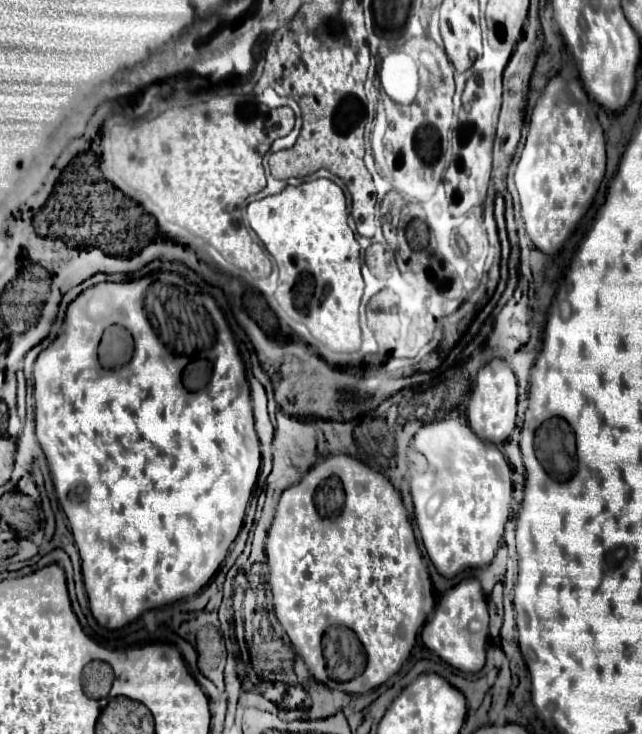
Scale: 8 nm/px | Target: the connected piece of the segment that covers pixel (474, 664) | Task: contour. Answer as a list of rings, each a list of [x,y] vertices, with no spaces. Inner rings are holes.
[[[467,578],[461,584],[447,590],[437,608],[443,610],[443,616],[431,616],[423,630],[421,640],[423,645],[439,654],[445,662],[449,662],[453,668],[459,668],[463,672],[479,672],[486,661],[486,645],[489,638],[489,612],[487,598],[481,590],[481,584],[477,578]],[[477,622],[475,628],[469,624]]]

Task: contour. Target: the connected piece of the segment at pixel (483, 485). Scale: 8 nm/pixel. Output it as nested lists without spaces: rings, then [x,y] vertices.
[[[459,416],[423,424],[411,446],[427,460],[427,470],[411,478],[411,496],[433,566],[445,578],[465,568],[487,566],[499,548],[513,494],[511,466],[503,452],[493,442],[481,440]]]

